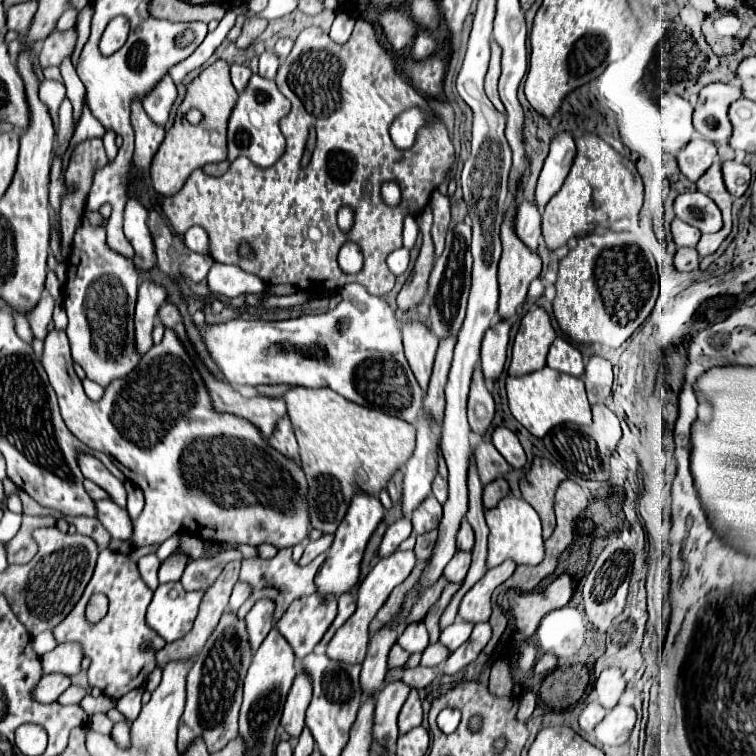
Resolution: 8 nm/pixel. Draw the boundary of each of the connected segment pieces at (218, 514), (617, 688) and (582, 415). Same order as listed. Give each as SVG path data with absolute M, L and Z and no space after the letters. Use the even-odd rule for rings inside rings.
M54 329L46 335L42 365L58 395L60 413L68 429L90 449L108 453L124 477L142 489L146 507L134 521L134 537L130 539L134 549L160 545L160 535L162 539L168 539L182 529L214 543L272 543L278 549L302 543L308 537L308 485L300 463L292 463L272 449L252 423L212 409L208 391L174 331L166 329L164 339L142 355L138 369L126 377L114 379L100 401L90 401L86 397L82 383L72 369L70 345L64 331Z
M616 667L602 671L602 675L596 679L596 685L594 685L596 697L606 709L612 709L618 703L620 695L624 693L624 687L626 687L626 681L622 677L622 671Z
M544 367L540 371L534 371L522 377L508 377L506 391L508 391L508 403L510 403L512 415L534 437L544 437L548 429L566 421L572 421L576 425L592 425L592 413L584 391L584 381L578 377L564 375L560 371Z

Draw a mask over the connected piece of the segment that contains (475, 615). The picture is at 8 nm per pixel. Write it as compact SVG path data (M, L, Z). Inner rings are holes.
M504 561L502 565L494 567L494 569L488 569L486 575L462 597L460 601L460 609L458 609L458 615L464 619L464 621L470 621L470 623L482 623L482 621L488 621L490 615L492 615L492 593L498 585L502 585L516 569L516 563L514 561Z

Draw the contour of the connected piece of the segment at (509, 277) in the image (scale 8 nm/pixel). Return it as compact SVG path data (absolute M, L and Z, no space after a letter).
M516 203L510 205L508 209L508 217L506 221L502 223L502 259L500 259L500 267L498 267L498 283L500 283L500 301L498 301L498 317L508 321L516 309L524 303L526 299L526 293L528 293L528 285L532 279L536 279L540 275L540 269L542 269L542 261L538 257L538 253L526 249L526 245L522 245L522 241L518 241L518 237L514 235L514 229L512 229L512 219L514 219L514 211L516 211Z

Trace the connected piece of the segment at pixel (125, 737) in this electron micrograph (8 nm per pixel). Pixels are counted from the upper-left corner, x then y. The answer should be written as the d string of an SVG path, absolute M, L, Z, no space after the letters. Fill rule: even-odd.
M116 723L112 729L112 737L120 747L128 747L130 745L130 725L128 723Z

